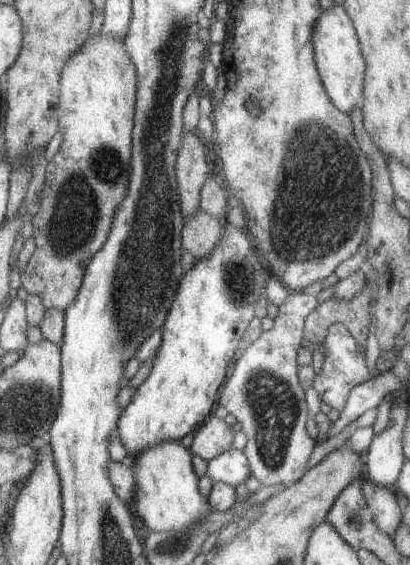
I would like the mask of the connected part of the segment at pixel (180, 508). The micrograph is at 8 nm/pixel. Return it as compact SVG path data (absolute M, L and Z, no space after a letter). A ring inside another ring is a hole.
M162 441L158 445L148 447L146 451L140 451L136 455L136 459L129 460L134 471L134 479L136 479L136 501L134 501L133 511L144 521L145 527L152 531L184 531L186 527L194 525L194 523L202 523L204 515L208 511L214 511L210 505L209 497L202 497L198 483L198 477L192 466L192 455L190 451L184 447L181 441Z

